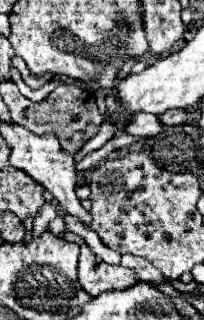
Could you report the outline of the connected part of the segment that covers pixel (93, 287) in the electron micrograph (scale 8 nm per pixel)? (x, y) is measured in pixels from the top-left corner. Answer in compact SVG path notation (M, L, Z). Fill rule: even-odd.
M85 241L79 243L81 255L79 255L79 283L81 287L91 295L99 295L103 291L113 289L127 289L137 283L135 271L121 267L121 265L107 265L99 263L95 259L95 253L89 249Z

